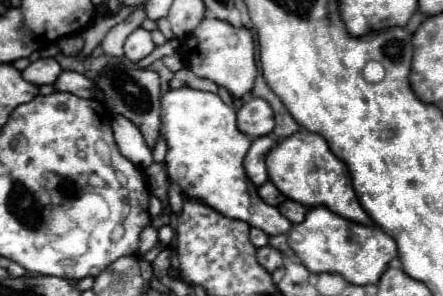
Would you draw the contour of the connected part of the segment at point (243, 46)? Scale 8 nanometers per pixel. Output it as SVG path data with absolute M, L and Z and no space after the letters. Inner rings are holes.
M205 18L183 42L179 48L187 68L195 72L199 78L209 78L217 86L223 86L231 92L233 98L243 98L251 92L257 66L255 66L255 44L253 36L247 28L235 28L229 22L221 22L217 18Z

